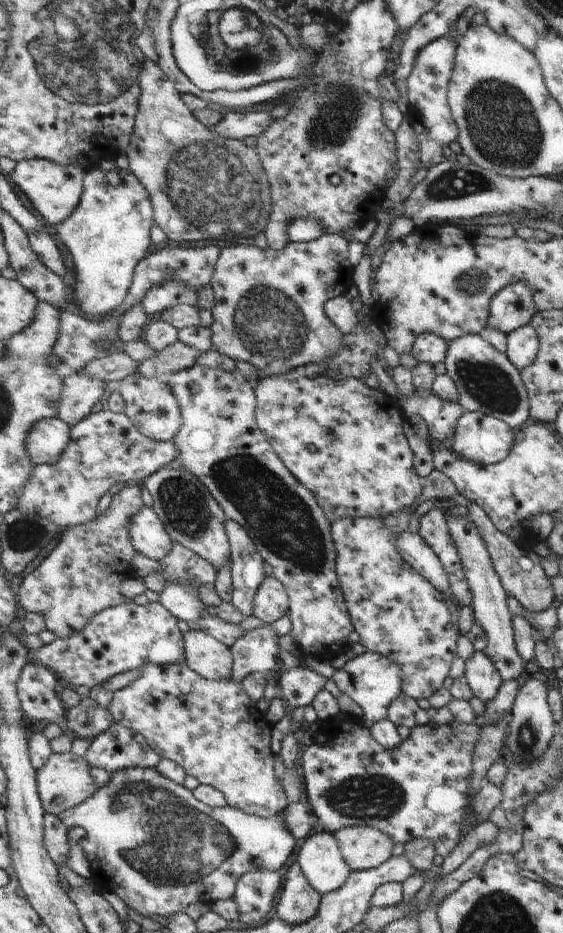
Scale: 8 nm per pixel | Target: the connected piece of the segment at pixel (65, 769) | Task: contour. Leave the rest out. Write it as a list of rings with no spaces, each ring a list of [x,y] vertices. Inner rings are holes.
[[[75,752],[53,754],[51,760],[47,762],[47,766],[39,770],[39,774],[37,774],[37,786],[39,786],[39,796],[43,800],[45,812],[53,814],[53,816],[59,816],[65,810],[71,810],[75,806],[85,804],[91,796],[95,796],[103,788],[93,778],[91,764],[89,764],[87,756],[77,756]]]

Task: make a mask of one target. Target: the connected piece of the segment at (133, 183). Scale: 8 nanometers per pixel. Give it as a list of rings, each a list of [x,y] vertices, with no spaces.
[[[103,164],[101,168],[91,168],[89,176],[85,178],[85,196],[79,208],[73,212],[69,220],[57,226],[59,238],[67,246],[73,256],[77,268],[77,304],[81,314],[101,318],[111,314],[121,302],[125,300],[129,288],[133,288],[133,280],[137,276],[137,266],[147,256],[149,248],[153,246],[153,228],[157,226],[155,206],[149,190],[141,184],[141,180],[129,168],[119,168],[115,164]]]

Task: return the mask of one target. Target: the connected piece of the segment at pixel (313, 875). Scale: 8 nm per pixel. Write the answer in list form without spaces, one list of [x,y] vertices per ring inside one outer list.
[[[321,828],[313,836],[303,840],[297,854],[297,864],[303,876],[321,896],[341,890],[347,878],[353,874],[333,834]]]

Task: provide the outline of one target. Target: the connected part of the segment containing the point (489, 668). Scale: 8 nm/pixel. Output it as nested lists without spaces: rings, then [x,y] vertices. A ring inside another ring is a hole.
[[[477,652],[469,662],[467,662],[467,682],[475,694],[477,700],[481,700],[485,706],[493,700],[497,700],[501,688],[503,688],[503,678],[497,672],[495,664],[483,654]]]

